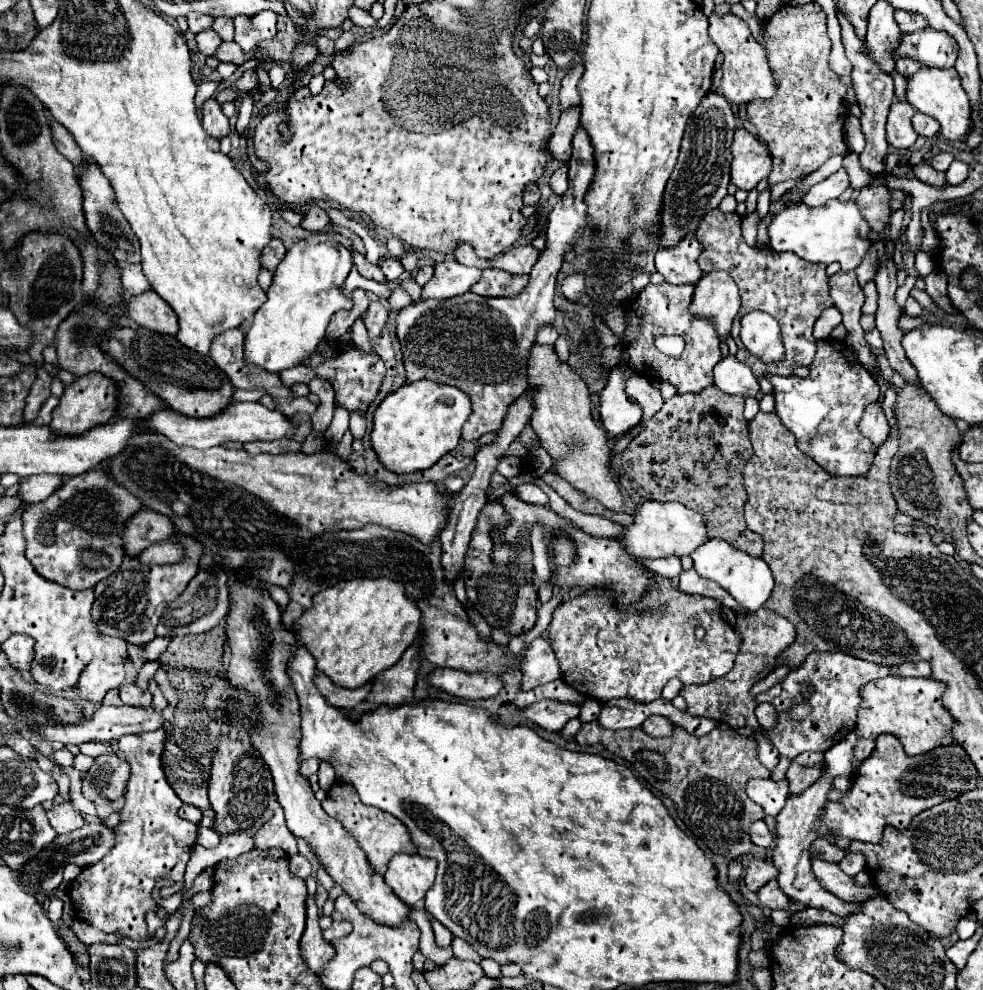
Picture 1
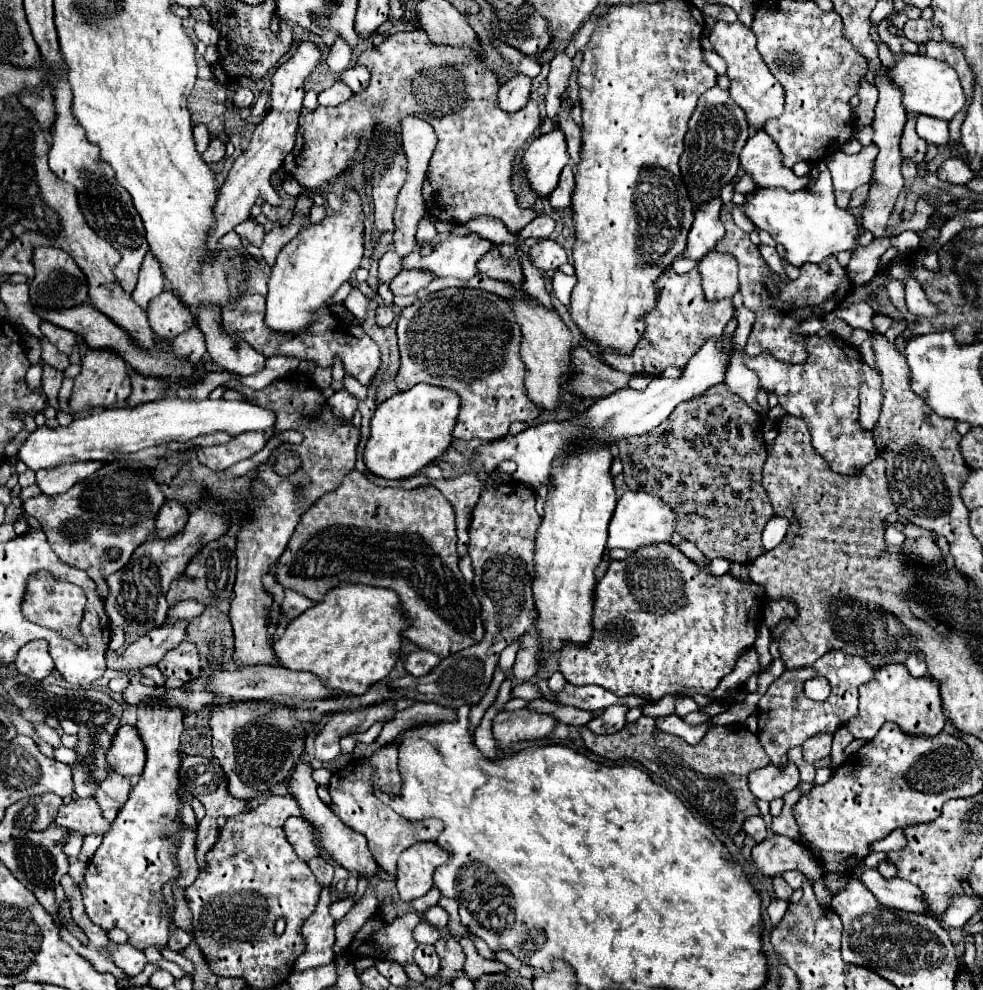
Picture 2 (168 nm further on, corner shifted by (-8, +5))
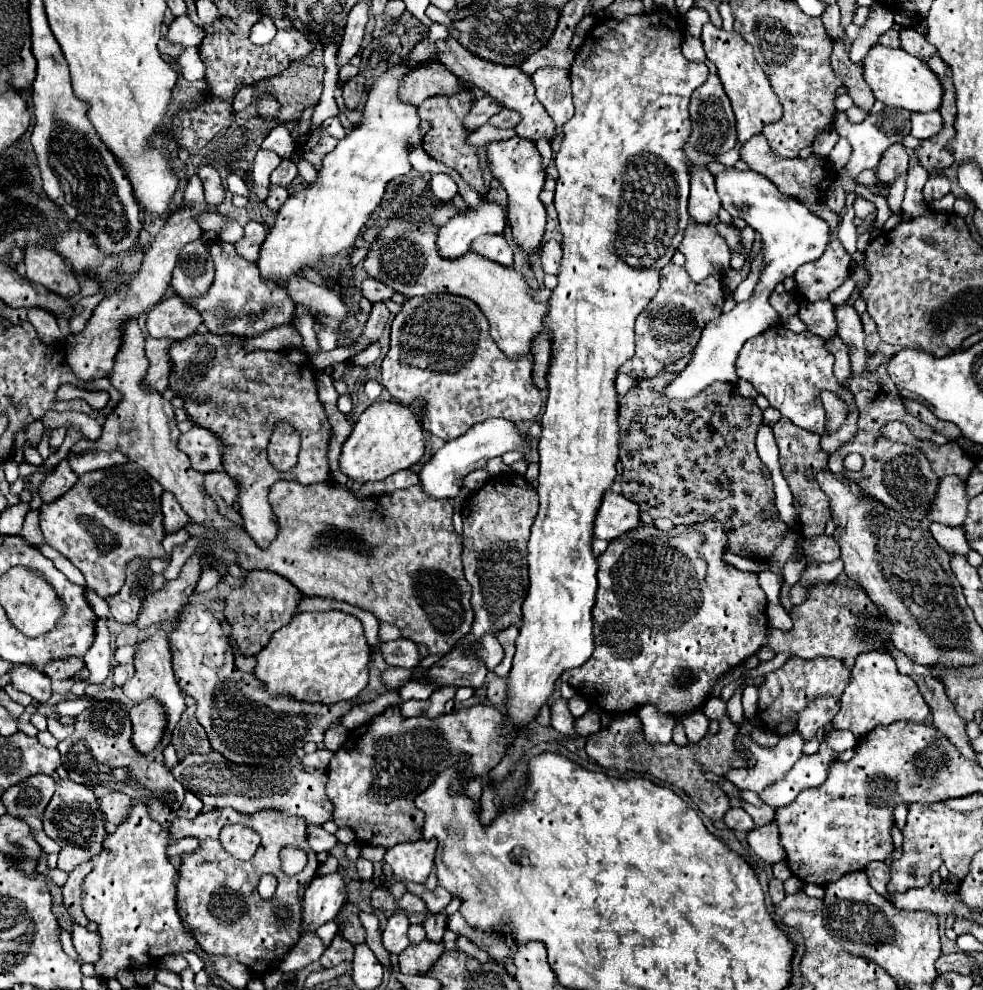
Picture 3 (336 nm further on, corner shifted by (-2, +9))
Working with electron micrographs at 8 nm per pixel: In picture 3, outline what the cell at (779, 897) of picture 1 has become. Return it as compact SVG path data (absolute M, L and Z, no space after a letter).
M772 878L772 880L770 880L770 898L772 898L772 902L778 904L778 902L784 900L784 896L786 896L786 892L784 892L782 882L776 880L776 878Z

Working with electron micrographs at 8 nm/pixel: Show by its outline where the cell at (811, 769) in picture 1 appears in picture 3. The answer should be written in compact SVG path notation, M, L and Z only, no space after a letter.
M816 698L816 702L812 702L802 712L802 716L798 716L798 732L804 738L804 742L816 738L818 730L826 728L826 724L832 722L834 714L838 714L838 706L840 700L836 698Z

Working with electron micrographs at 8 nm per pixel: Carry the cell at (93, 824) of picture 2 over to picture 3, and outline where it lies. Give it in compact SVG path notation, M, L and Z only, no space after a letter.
M60 780L56 784L56 792L54 798L50 800L50 806L46 806L42 822L44 822L44 832L62 846L58 868L64 872L74 870L82 862L88 862L102 850L102 838L106 836L104 818L96 802L96 796L92 794L90 788L82 784L76 784L72 780Z

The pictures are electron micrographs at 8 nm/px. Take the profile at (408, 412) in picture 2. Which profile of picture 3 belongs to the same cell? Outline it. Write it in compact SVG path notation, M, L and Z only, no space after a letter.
M374 402L358 418L352 434L342 446L340 468L350 480L374 482L384 480L404 468L414 466L426 448L426 436L422 428L422 408L414 408L402 402Z

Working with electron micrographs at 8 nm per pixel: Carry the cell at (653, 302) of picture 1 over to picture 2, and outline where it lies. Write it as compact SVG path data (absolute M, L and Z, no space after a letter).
M668 268L656 282L656 288L658 302L656 308L646 318L646 332L642 334L642 340L638 342L636 350L630 356L620 356L612 352L602 354L604 362L610 364L614 370L620 370L630 376L634 374L658 376L672 364L684 368L690 356L696 350L700 350L700 346L708 338L722 336L728 320L734 316L732 300L724 298L722 302L708 302L704 298L698 270L690 270L688 274L676 274L672 268Z

